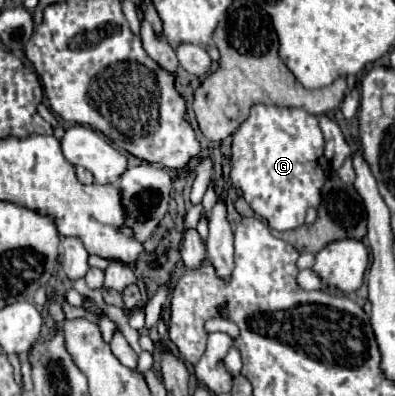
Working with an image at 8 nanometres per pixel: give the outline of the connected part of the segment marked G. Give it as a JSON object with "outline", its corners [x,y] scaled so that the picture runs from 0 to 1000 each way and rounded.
{"outline":[[[646,263],[630,298],[590,338],[585,465],[615,485],[641,535],[671,551],[696,581],[762,571],[777,525],[808,520],[828,429],[808,303],[762,273]]]}

